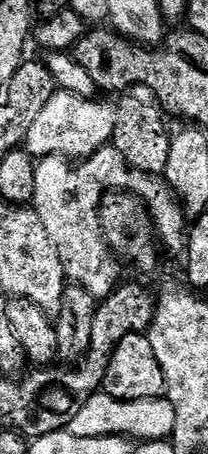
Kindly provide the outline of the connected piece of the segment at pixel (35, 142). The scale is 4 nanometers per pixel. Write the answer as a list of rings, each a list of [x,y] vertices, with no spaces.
[[[58,91],[54,93],[51,103],[43,107],[39,119],[31,123],[24,148],[29,150],[34,159],[60,155],[70,159],[84,159],[92,153],[106,148],[112,142],[117,110],[111,104],[104,105],[101,99],[80,97],[75,93]]]

